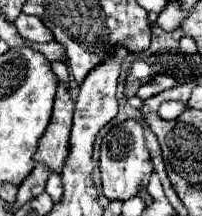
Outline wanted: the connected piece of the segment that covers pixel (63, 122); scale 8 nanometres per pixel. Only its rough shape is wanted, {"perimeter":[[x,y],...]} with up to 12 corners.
{"perimeter":[[60,82],[52,122],[34,162],[62,172],[70,154],[74,104]]}

